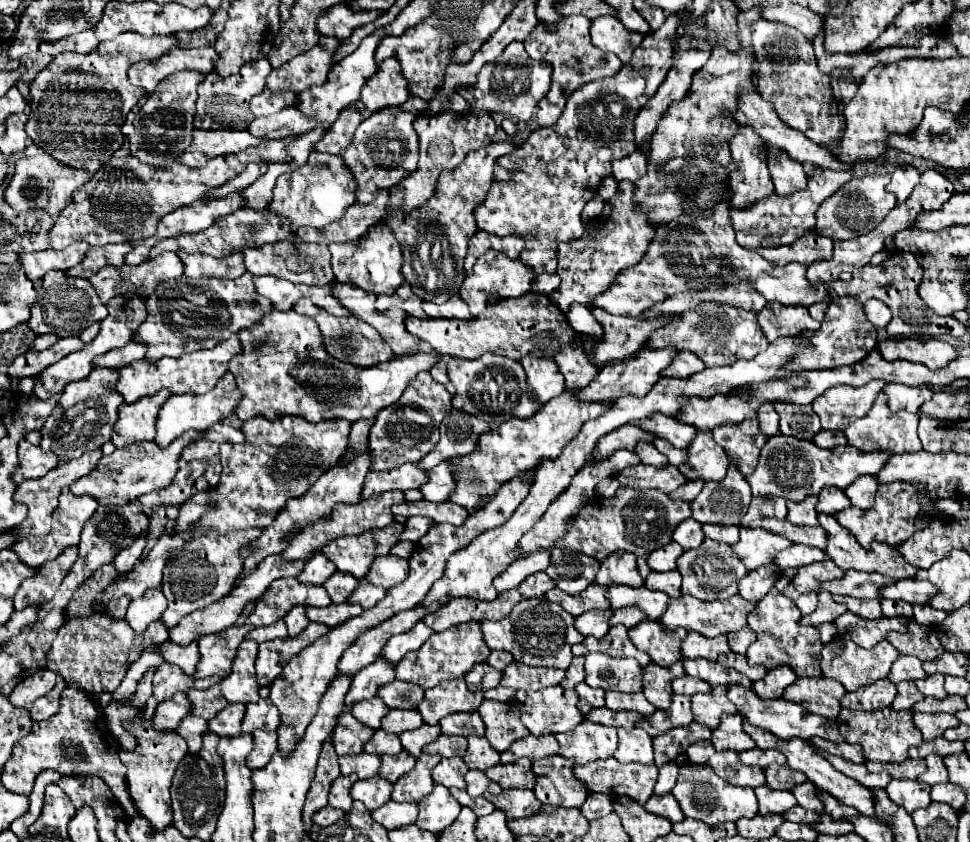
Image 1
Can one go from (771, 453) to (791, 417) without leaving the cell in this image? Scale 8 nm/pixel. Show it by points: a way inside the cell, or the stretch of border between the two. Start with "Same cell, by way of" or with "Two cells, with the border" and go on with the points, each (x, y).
Two cells, with the border (779, 433), (782, 433), (784, 436), (793, 436), (799, 439), (812, 441)

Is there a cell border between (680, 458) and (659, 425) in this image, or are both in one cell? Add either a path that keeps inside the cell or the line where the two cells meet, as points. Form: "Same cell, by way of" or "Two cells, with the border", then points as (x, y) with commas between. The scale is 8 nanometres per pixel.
Two cells, with the border (657, 437), (670, 442), (670, 444), (672, 444), (672, 446), (675, 446), (677, 449), (687, 449)

